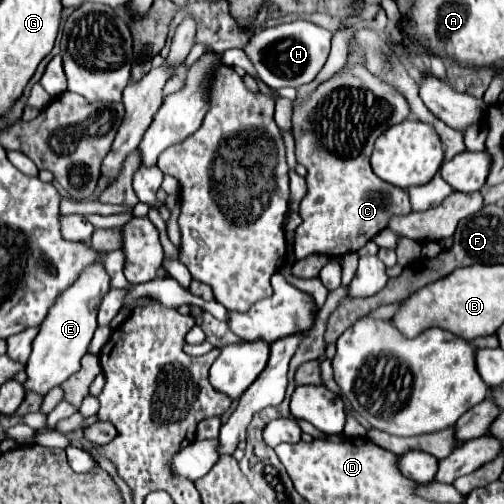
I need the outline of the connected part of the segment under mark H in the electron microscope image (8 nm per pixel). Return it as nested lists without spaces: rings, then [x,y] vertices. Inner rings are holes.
[[[295,20],[289,24],[277,24],[271,28],[257,30],[251,40],[245,46],[245,54],[253,62],[255,70],[259,72],[259,78],[269,86],[269,88],[283,88],[283,86],[293,86],[299,88],[303,84],[309,84],[315,80],[319,70],[323,68],[327,56],[329,56],[329,46],[331,46],[331,32],[307,22],[307,20]]]

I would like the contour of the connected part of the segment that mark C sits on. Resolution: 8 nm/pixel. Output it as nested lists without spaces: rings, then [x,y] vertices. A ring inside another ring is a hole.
[[[355,66],[353,70],[341,70],[331,76],[327,82],[319,84],[319,88],[293,110],[293,136],[295,136],[295,152],[297,162],[307,168],[307,186],[309,192],[301,202],[301,226],[295,230],[293,252],[297,260],[303,260],[311,254],[325,254],[331,258],[345,256],[349,252],[359,252],[375,234],[387,228],[393,216],[409,214],[411,204],[405,190],[381,180],[369,164],[375,140],[391,126],[403,122],[409,116],[407,100],[387,82],[375,78],[363,66]]]

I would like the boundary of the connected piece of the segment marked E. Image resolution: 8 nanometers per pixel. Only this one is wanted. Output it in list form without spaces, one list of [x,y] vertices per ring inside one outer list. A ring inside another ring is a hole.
[[[93,262],[85,266],[85,272],[79,274],[79,278],[57,296],[55,304],[49,308],[43,324],[39,326],[39,334],[33,340],[33,352],[27,362],[27,382],[23,384],[27,390],[47,394],[51,388],[65,382],[69,376],[79,372],[81,358],[87,352],[87,346],[93,338],[93,332],[97,330],[97,310],[101,304],[101,298],[109,292],[111,276],[107,274],[105,266],[101,262]]]

